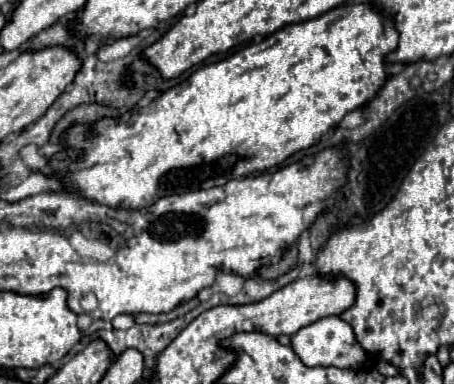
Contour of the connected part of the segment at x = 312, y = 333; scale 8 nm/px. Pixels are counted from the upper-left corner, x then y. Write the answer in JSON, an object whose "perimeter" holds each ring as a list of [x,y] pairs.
{"perimeter":[[[327,316],[311,326],[301,328],[297,334],[291,336],[291,348],[301,358],[305,366],[335,366],[335,368],[363,368],[369,364],[369,356],[363,352],[363,348],[355,342],[353,328],[343,322],[339,316]]]}

